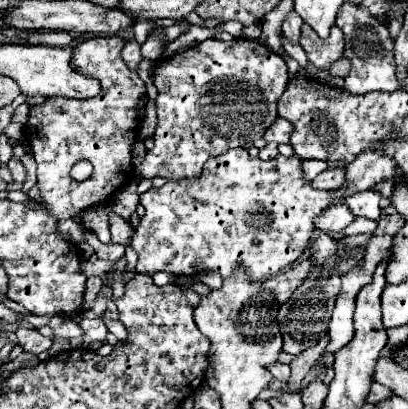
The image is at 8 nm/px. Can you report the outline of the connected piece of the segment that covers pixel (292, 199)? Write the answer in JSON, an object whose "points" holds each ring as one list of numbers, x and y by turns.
{"points":[[232,148,232,150,224,152,222,156,216,156,214,160,208,160,206,166,204,166,204,170,202,170,202,174,200,174,198,178,192,178,192,180,168,180,164,186,160,186,160,188,150,188,148,192,144,192,144,194,140,196,140,198,142,198,140,202,142,202,142,206,146,208,146,214,144,214,144,218,140,220,138,228,134,230,134,238,132,238,132,248,138,252,136,270,138,270,140,274,168,272,168,274,174,274,174,276,192,276,192,274,198,274,198,272,204,272,204,270,216,270,222,278,228,278,228,276,232,276,232,272,234,272,238,266,244,266,244,268,252,274,252,278,264,282,264,280,276,276,284,266,290,266,290,264,294,264,296,260,302,258,302,254,304,254,304,250,308,248,308,242,310,242,310,238,312,238,312,230,314,230,312,222,314,222,314,218,316,218,322,210,326,210,326,208,330,208,330,206,342,202,344,196,346,196,346,188,336,188,336,190,316,190,316,188,312,188,312,184,304,178,302,160,298,160,298,156,282,156,282,154,278,154,278,156,272,158,272,160,260,160,258,156,252,158,246,148]]}

